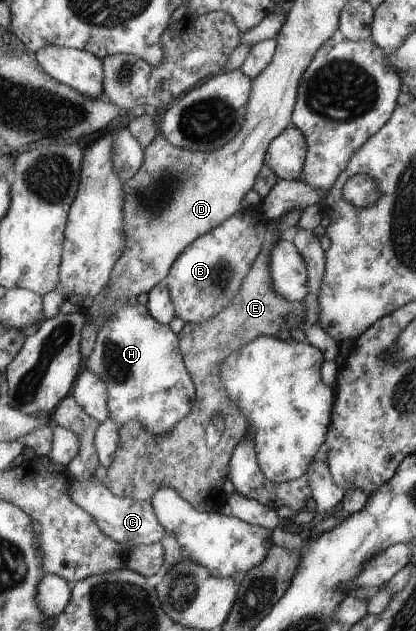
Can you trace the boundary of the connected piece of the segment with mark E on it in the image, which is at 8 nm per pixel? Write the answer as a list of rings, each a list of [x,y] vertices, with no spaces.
[[[262,250],[256,259],[246,281],[243,282],[241,293],[226,309],[214,316],[210,321],[201,324],[185,324],[178,334],[180,350],[192,375],[193,384],[196,386],[196,401],[190,413],[182,418],[168,433],[159,436],[151,432],[143,421],[132,420],[123,423],[120,428],[120,443],[113,457],[112,465],[107,469],[104,484],[117,495],[133,499],[137,502],[150,502],[157,495],[162,486],[169,486],[177,490],[187,502],[202,512],[220,511],[220,487],[226,483],[228,475],[228,461],[233,457],[237,445],[248,433],[249,419],[237,403],[231,400],[227,389],[221,380],[223,362],[231,354],[242,349],[258,336],[278,337],[280,331],[300,329],[304,321],[305,303],[303,301],[290,301],[283,298],[273,286],[270,273],[270,254]]]

